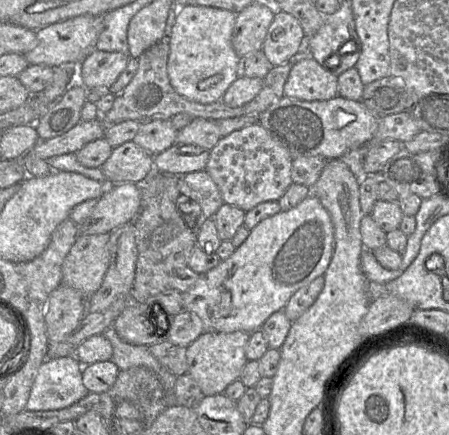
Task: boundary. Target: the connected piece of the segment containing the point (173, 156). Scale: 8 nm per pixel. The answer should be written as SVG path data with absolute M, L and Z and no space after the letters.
M173 144L165 151L154 155L154 172L183 176L206 168L209 151L203 151L200 154L183 154L181 147Z

